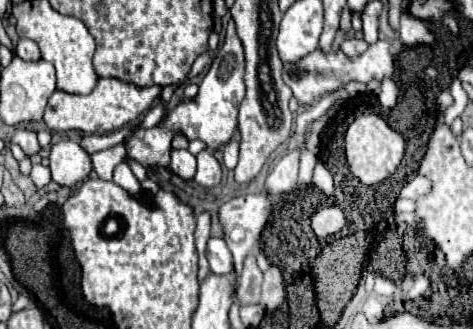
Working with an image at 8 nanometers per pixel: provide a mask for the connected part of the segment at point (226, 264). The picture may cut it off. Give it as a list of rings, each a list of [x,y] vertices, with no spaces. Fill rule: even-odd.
[[[211,238],[207,244],[207,258],[211,264],[211,272],[225,276],[233,272],[233,256],[223,238]]]

